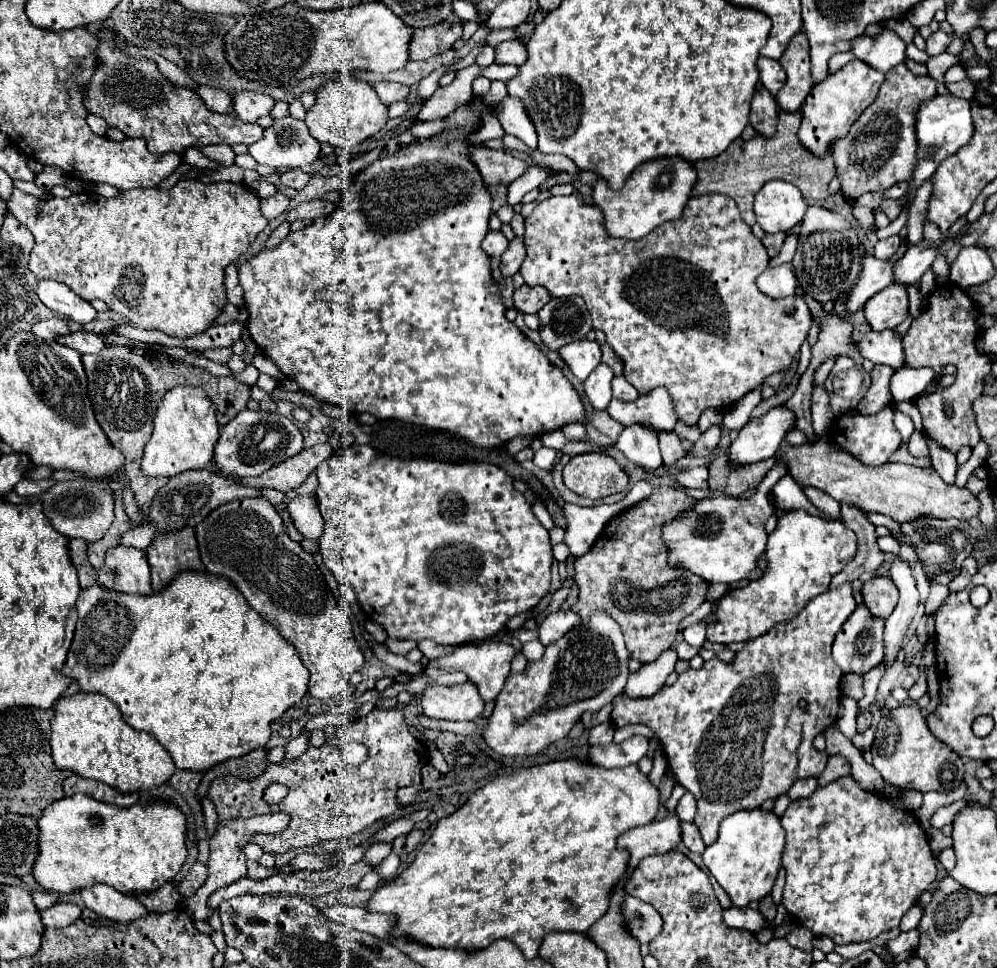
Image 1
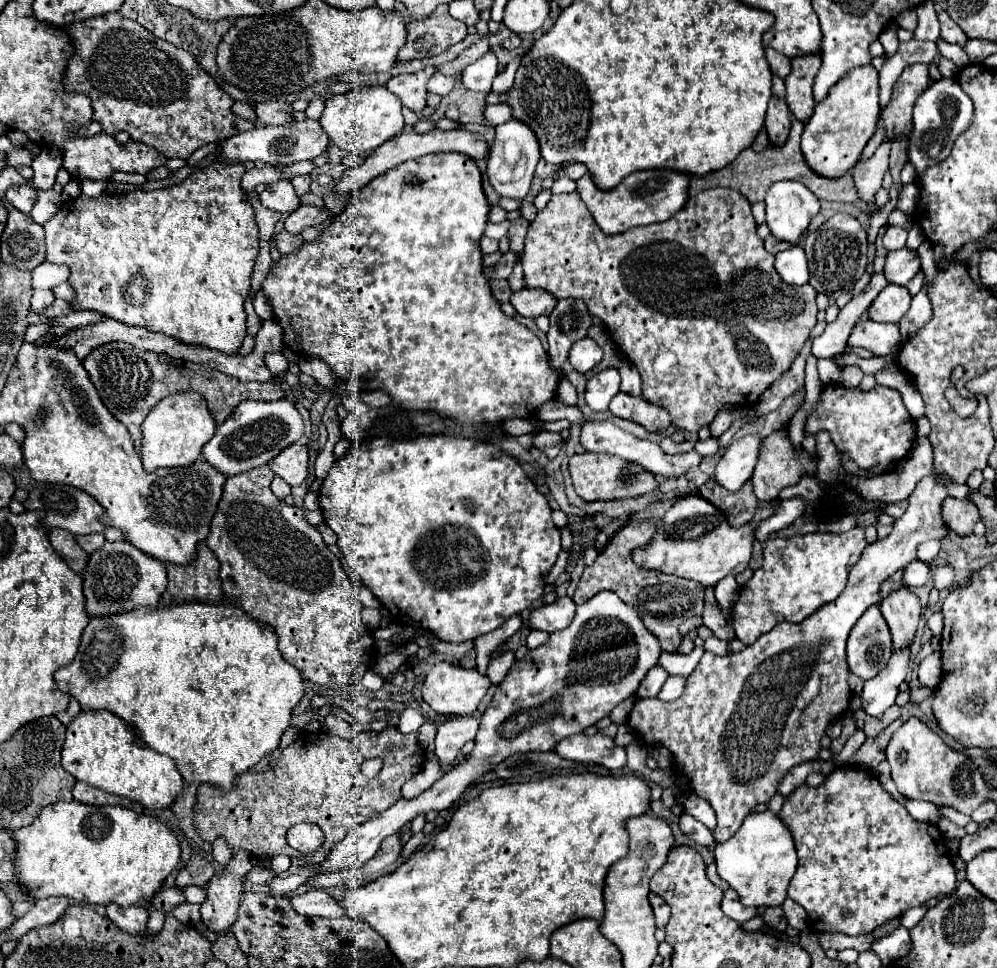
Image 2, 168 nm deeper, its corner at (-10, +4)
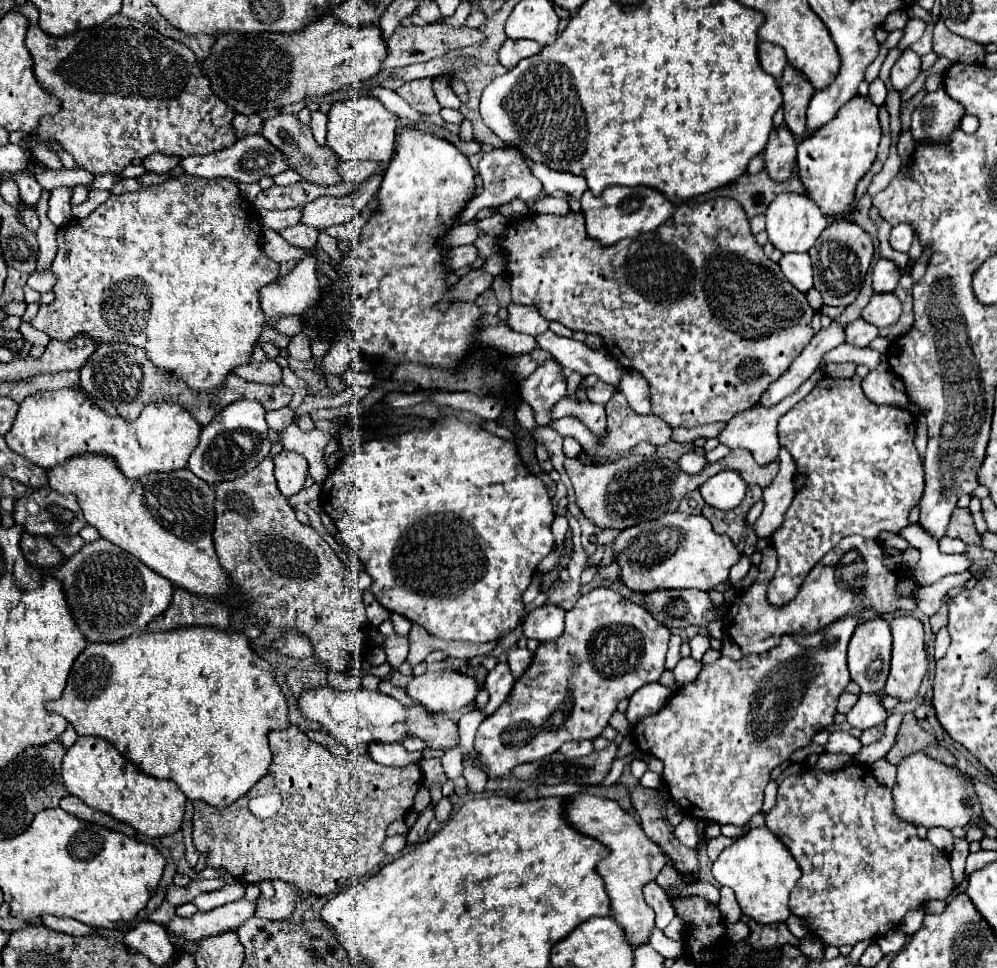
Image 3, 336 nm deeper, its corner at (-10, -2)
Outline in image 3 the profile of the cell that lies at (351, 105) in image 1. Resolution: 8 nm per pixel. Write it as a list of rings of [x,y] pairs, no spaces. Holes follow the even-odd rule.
[[[359,96],[335,102],[327,118],[327,146],[337,154],[339,160],[373,160],[377,164],[387,164],[393,158],[401,120],[377,98]]]

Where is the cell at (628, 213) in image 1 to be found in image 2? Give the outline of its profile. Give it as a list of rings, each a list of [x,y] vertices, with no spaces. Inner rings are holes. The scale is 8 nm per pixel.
[[[641,170],[629,174],[619,186],[613,190],[599,190],[591,176],[585,174],[577,180],[577,192],[591,210],[597,226],[605,234],[621,234],[635,226],[645,226],[651,222],[665,222],[669,220],[683,204],[687,202],[687,186],[689,178],[685,174],[673,170]]]

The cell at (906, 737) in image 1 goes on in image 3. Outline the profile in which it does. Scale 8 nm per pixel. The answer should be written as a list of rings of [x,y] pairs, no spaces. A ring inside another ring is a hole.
[[[915,752],[911,756],[905,756],[897,764],[893,800],[895,800],[895,812],[903,820],[911,824],[921,824],[925,828],[945,826],[951,830],[955,826],[967,826],[973,818],[981,814],[979,796],[975,794],[975,786],[971,786],[969,774],[965,774],[955,766],[937,762],[925,752]]]

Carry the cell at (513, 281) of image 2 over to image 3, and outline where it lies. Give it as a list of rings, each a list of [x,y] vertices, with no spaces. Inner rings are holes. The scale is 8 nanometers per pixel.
[[[499,274],[495,278],[495,284],[491,286],[495,290],[495,296],[499,300],[499,306],[507,308],[511,304],[511,282],[509,282],[509,276],[505,274]]]

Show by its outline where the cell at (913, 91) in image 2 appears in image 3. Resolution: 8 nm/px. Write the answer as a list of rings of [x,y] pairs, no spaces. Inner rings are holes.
[[[905,50],[901,58],[891,68],[891,84],[893,90],[903,92],[909,88],[909,84],[921,74],[921,56],[917,56],[913,50]]]

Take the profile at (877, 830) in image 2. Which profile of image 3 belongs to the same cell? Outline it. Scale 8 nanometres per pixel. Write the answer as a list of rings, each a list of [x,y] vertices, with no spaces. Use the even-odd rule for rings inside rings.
[[[849,764],[841,770],[835,770],[835,772],[803,772],[799,776],[789,776],[785,778],[781,784],[779,784],[779,796],[777,796],[777,804],[775,808],[767,814],[767,822],[765,826],[789,848],[789,852],[793,854],[793,858],[797,860],[803,876],[799,878],[797,886],[793,888],[791,896],[789,896],[789,908],[795,916],[803,918],[803,922],[807,924],[809,932],[815,934],[823,944],[827,946],[843,946],[843,944],[857,944],[861,940],[867,940],[867,938],[877,938],[877,936],[883,936],[887,934],[889,930],[897,928],[899,922],[903,920],[903,916],[909,912],[909,910],[915,910],[915,908],[921,908],[923,904],[931,902],[931,900],[949,900],[951,894],[953,894],[953,876],[951,876],[951,868],[949,868],[949,858],[945,852],[941,852],[939,848],[935,848],[927,838],[919,838],[917,836],[917,830],[915,826],[911,826],[909,822],[903,822],[897,814],[895,814],[895,802],[891,798],[891,790],[881,786],[875,776],[869,772],[871,768],[869,766],[863,766],[863,764]]]

